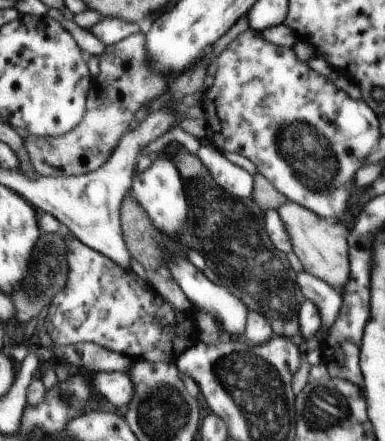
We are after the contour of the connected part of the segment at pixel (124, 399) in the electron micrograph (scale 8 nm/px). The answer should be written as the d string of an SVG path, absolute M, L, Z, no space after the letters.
M99 372L90 376L90 381L100 401L113 403L121 411L135 398L136 384L127 372Z

